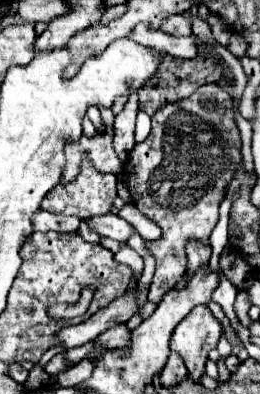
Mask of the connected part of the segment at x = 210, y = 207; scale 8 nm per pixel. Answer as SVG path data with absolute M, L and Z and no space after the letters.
M204 84L198 86L190 98L160 106L152 116L152 132L144 142L138 142L132 148L124 164L132 200L136 206L140 206L140 212L156 222L162 230L162 236L158 240L146 240L146 248L156 258L156 280L148 292L150 302L158 304L162 296L172 290L174 284L184 276L186 244L192 240L198 240L202 244L210 242L208 238L218 222L218 206L224 200L226 182L230 182L234 166L240 162L240 146L242 142L232 114L232 96L220 84Z

